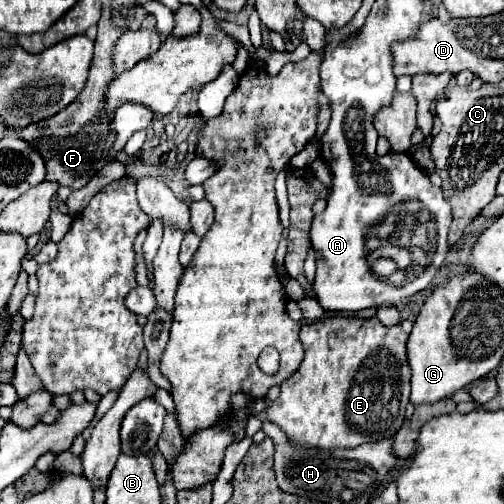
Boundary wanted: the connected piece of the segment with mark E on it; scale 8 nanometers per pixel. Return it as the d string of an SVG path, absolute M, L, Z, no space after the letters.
M323 318L301 326L301 342L305 358L299 372L283 382L281 396L265 410L267 420L283 428L291 442L317 448L355 448L365 442L391 438L401 428L409 404L411 380L411 366L405 348L407 334L401 326L387 328L377 318Z

